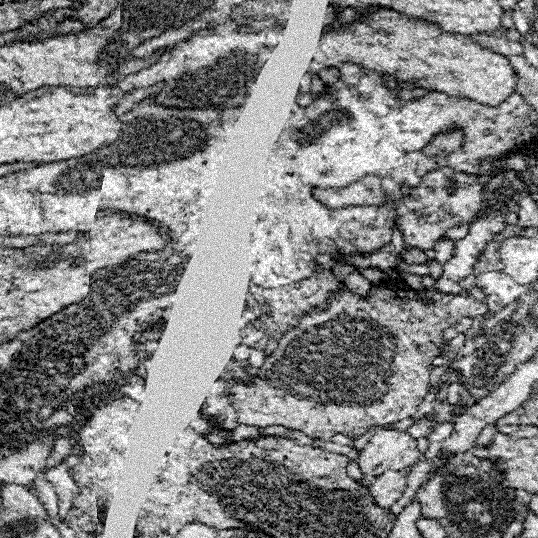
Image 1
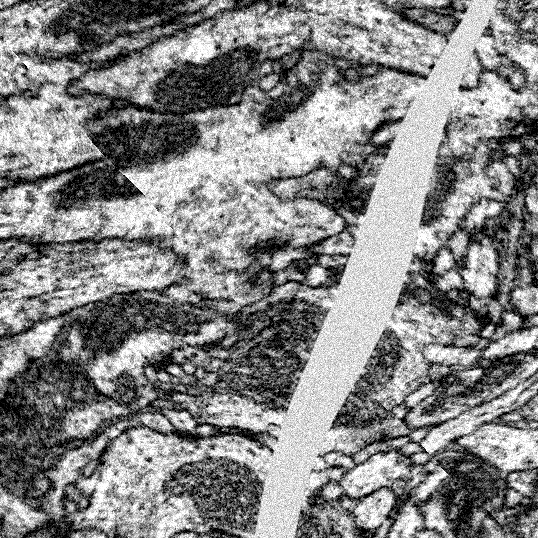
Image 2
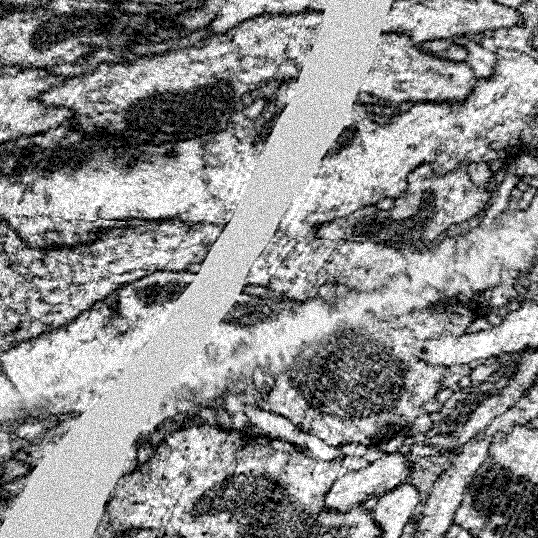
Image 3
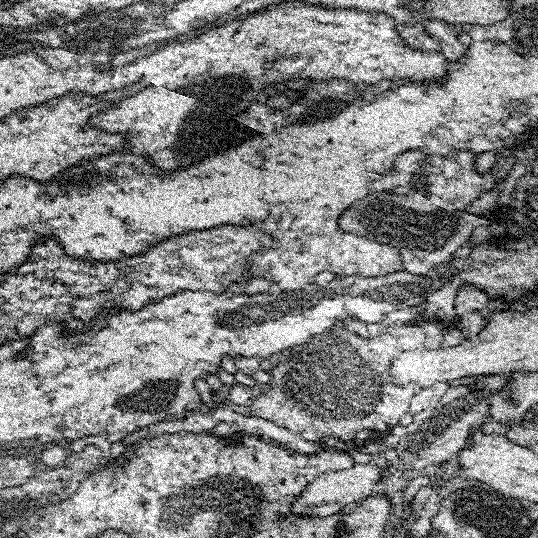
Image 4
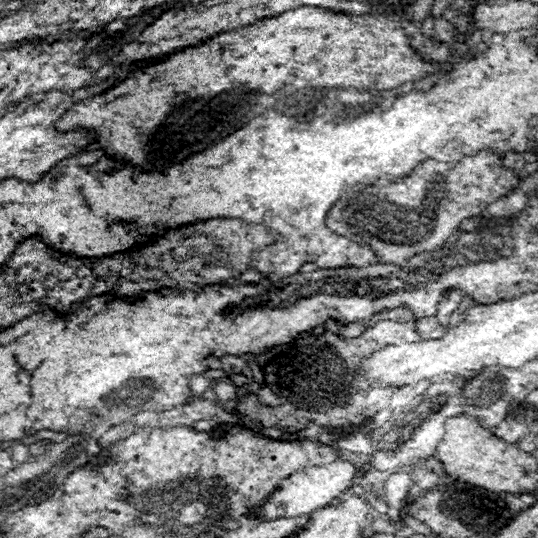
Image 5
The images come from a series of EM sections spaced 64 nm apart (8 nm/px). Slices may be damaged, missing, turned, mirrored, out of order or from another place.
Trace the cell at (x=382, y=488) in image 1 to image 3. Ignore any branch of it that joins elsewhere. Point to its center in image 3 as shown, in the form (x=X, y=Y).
(x=396, y=507)

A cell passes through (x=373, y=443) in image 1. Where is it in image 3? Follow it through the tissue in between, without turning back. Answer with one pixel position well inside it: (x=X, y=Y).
(x=383, y=476)

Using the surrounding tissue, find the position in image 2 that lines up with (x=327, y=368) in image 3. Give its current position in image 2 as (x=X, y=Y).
(x=280, y=366)

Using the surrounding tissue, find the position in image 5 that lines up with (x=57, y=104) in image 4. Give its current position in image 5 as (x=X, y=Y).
(x=39, y=97)

